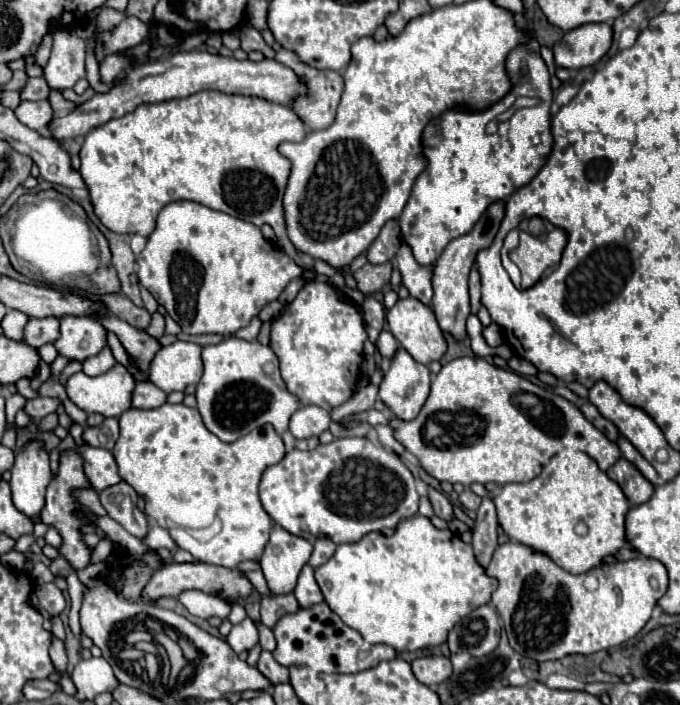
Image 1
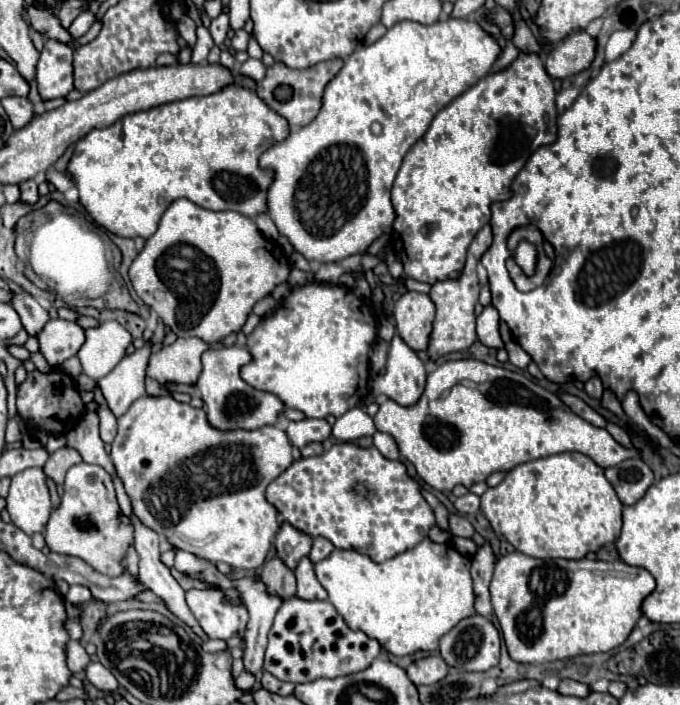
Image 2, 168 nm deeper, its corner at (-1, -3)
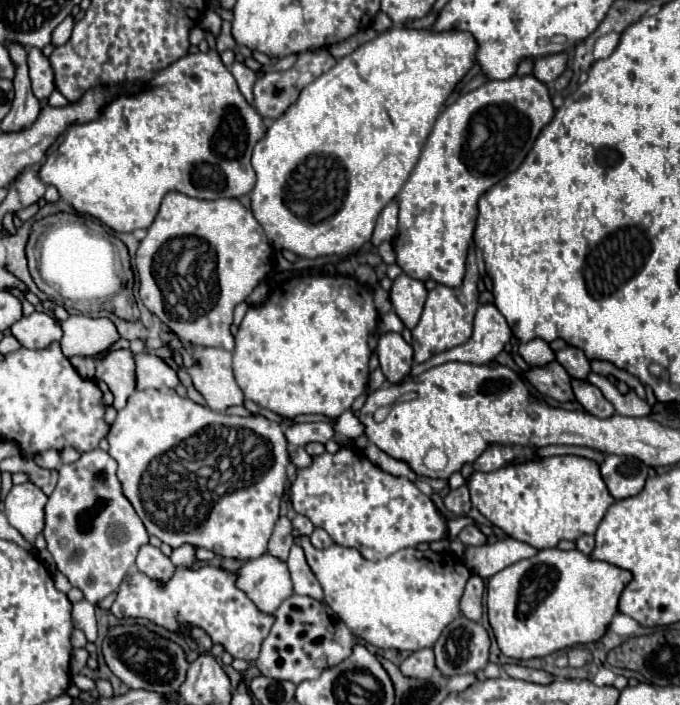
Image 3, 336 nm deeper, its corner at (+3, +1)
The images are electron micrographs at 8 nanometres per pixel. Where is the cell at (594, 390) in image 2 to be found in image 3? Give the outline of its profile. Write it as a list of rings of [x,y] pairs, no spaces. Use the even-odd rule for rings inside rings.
[[[566,346],[566,348],[558,350],[558,352],[554,352],[554,356],[556,356],[556,360],[564,366],[564,370],[572,378],[588,378],[588,374],[590,374],[590,361],[580,348]]]

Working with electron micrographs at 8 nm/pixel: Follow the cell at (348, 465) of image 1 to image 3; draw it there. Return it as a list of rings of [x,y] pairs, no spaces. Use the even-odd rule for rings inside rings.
[[[342,448],[336,454],[324,452],[320,456],[314,456],[310,468],[298,470],[296,482],[290,488],[290,502],[294,510],[302,516],[308,516],[316,528],[324,528],[338,546],[368,550],[370,560],[386,558],[402,548],[416,546],[420,542],[434,542],[448,538],[446,520],[438,514],[430,496],[422,494],[408,478],[392,476],[374,466],[364,454],[352,452],[348,448]]]

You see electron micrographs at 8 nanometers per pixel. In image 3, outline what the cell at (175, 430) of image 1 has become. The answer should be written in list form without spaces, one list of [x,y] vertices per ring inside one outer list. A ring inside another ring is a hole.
[[[142,390],[142,392],[134,392],[128,398],[126,408],[122,408],[108,432],[108,442],[110,442],[110,450],[108,454],[118,462],[118,480],[122,482],[124,488],[124,496],[132,502],[136,514],[140,516],[140,520],[144,522],[148,534],[160,538],[164,544],[178,548],[182,544],[192,544],[194,548],[208,548],[214,554],[220,554],[224,558],[236,558],[236,560],[252,560],[262,556],[268,550],[268,538],[272,534],[272,528],[280,516],[280,500],[282,494],[286,490],[286,466],[290,462],[288,458],[288,442],[286,436],[280,428],[278,422],[272,422],[264,416],[228,416],[224,412],[214,412],[206,406],[200,406],[196,402],[192,402],[190,398],[182,398],[176,394],[176,390]]]

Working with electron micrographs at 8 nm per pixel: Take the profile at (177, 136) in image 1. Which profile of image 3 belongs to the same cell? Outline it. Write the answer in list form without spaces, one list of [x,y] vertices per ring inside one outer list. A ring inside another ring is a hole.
[[[212,44],[208,52],[188,54],[154,74],[142,90],[118,94],[100,110],[96,120],[70,124],[64,142],[40,166],[38,178],[44,184],[56,186],[60,198],[72,204],[77,213],[98,219],[116,233],[130,233],[136,228],[148,228],[154,222],[158,206],[168,192],[202,200],[248,194],[256,182],[250,154],[264,132],[262,116],[240,94],[234,76],[222,64]]]

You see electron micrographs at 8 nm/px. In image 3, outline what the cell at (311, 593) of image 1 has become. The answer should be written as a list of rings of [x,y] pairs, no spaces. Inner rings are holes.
[[[298,544],[292,546],[286,564],[288,564],[288,570],[292,574],[294,592],[302,594],[302,596],[310,596],[314,600],[322,600],[322,586],[316,580],[316,576],[312,574],[312,570],[304,558],[304,550]]]

